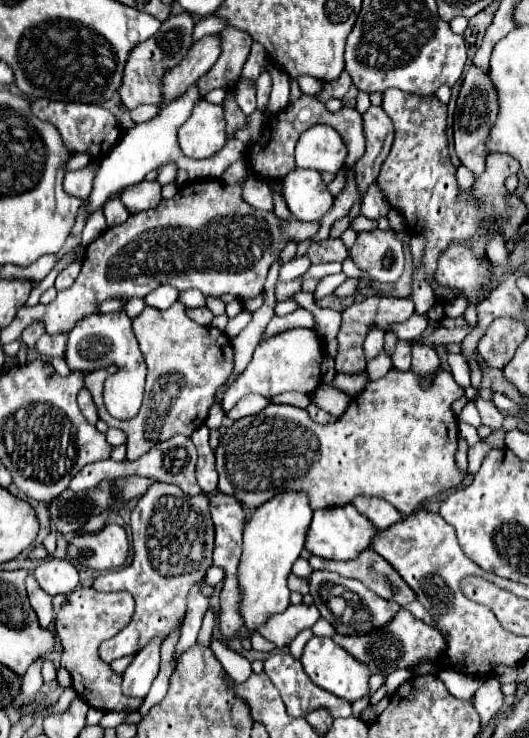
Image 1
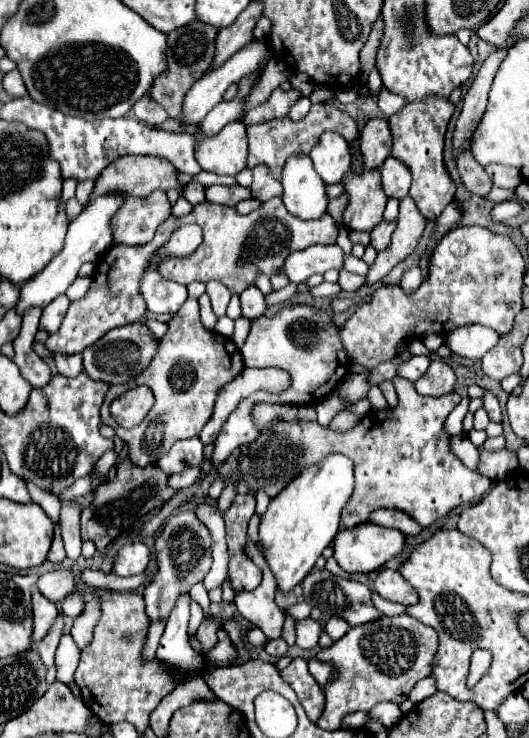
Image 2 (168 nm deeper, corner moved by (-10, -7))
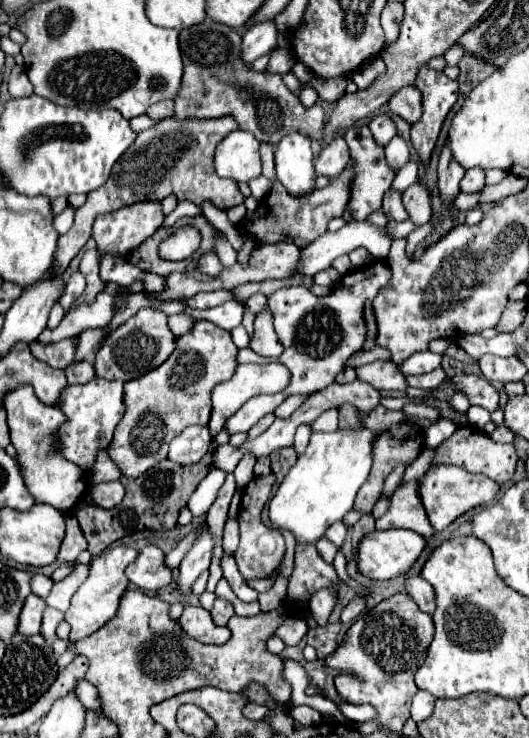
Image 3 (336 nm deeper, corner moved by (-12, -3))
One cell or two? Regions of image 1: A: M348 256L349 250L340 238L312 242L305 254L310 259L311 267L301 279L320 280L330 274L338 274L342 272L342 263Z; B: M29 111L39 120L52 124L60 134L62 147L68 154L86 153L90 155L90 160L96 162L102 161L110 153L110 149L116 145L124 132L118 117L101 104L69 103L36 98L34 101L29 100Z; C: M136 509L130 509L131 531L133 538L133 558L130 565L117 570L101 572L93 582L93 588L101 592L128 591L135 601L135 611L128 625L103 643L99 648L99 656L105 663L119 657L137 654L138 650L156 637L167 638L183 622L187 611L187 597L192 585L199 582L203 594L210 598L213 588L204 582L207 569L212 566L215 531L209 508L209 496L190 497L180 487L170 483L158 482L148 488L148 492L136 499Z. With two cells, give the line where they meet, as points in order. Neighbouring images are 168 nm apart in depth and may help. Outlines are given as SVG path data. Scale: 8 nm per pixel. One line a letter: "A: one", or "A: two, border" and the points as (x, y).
A: two, border (341, 263), (339, 261), (328, 261), (311, 264)
B: one
C: one

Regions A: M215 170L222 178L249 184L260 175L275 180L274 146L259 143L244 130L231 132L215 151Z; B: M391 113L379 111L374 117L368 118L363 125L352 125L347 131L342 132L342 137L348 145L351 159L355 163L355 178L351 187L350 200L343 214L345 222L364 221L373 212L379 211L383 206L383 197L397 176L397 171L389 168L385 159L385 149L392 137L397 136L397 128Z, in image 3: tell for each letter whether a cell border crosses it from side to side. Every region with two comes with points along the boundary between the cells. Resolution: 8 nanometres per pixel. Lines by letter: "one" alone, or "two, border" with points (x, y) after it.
A: two, border (259, 143), (258, 153), (262, 174)
B: two, border (366, 123), (372, 137), (382, 146)

